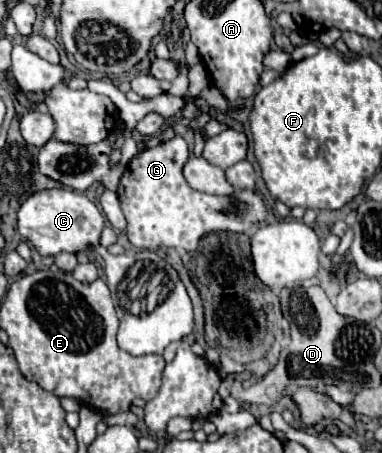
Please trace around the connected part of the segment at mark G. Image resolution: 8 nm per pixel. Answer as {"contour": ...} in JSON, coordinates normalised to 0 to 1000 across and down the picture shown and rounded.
{"contour":[[[455,300],[440,313],[361,336],[330,366],[309,411],[309,437],[335,486],[335,530],[361,552],[455,547],[466,556],[508,556],[534,517],[576,508],[654,517],[696,486],[702,464],[665,419],[613,419],[602,433],[565,433],[497,415],[476,389],[487,353],[492,322],[482,305]]]}

